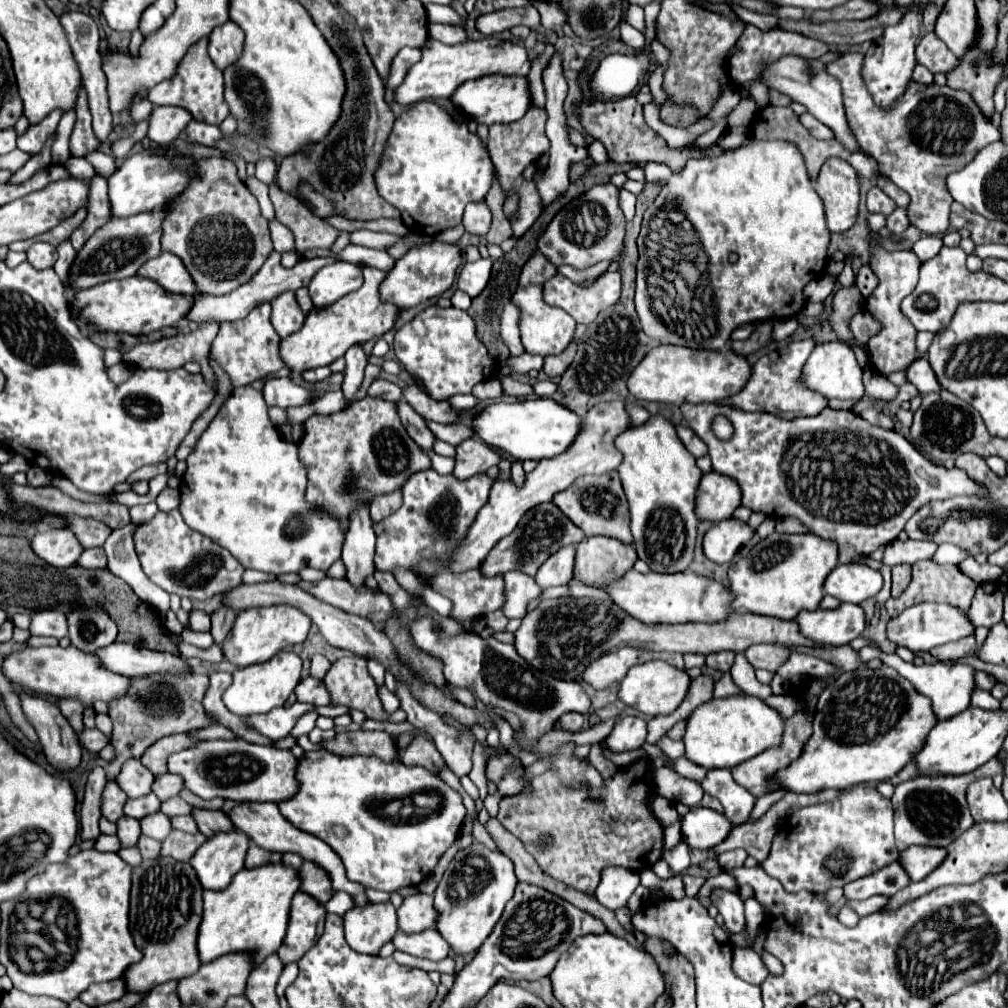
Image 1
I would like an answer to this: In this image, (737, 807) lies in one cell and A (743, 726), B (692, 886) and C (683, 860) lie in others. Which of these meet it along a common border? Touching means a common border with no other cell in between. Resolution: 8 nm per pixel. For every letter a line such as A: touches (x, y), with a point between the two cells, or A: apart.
A: touches (718, 768)
B: apart
C: apart

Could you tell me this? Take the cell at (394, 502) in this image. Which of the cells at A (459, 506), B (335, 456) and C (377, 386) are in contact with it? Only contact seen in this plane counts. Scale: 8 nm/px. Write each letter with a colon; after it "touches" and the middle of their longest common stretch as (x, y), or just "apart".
A: touches (395, 510)
B: touches (385, 493)
C: apart

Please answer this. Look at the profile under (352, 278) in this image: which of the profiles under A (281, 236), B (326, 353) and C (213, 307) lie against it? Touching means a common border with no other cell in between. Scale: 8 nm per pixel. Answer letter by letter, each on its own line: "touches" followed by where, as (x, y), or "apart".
A: apart
B: touches (345, 294)
C: touches (320, 269)

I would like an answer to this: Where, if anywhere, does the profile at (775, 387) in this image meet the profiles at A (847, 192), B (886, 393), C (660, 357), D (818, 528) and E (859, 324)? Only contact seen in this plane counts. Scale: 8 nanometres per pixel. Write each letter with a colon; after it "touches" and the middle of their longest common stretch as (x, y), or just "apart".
A: apart
B: apart
C: touches (739, 390)
D: touches (769, 412)
E: apart

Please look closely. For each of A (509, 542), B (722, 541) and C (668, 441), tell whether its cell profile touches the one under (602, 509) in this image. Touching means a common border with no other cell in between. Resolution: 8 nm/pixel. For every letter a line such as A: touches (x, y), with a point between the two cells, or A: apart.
A: touches (568, 518)
B: apart
C: touches (627, 505)

